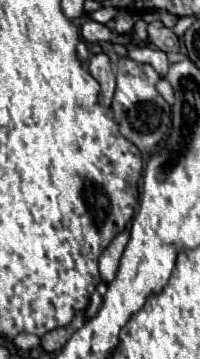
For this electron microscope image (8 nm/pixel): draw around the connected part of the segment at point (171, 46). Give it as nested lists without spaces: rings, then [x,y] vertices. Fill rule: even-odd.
[[[161,21],[149,23],[147,31],[149,31],[149,41],[155,47],[159,47],[161,51],[165,51],[165,53],[179,51],[179,39],[177,39],[177,35],[171,29],[167,29]]]

